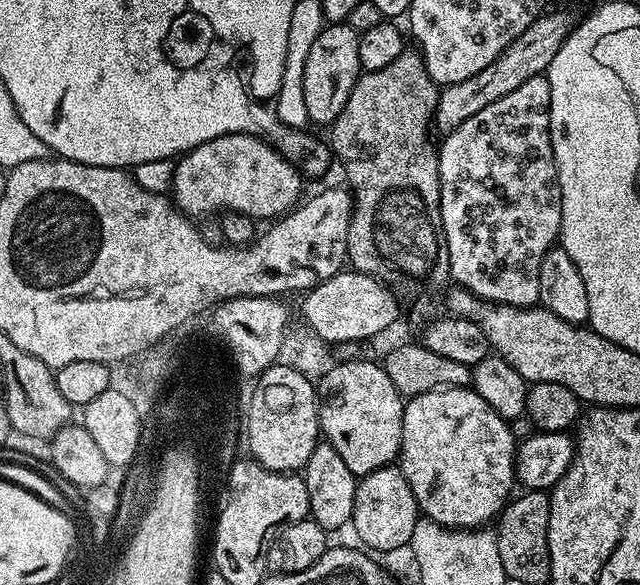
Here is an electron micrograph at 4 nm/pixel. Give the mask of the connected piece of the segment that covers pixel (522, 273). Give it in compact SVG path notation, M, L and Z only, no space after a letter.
M539 76L532 80L524 80L524 84L520 84L520 88L516 88L516 92L508 92L508 96L496 100L496 104L488 104L488 108L480 108L480 112L476 112L476 116L468 116L468 120L464 120L464 124L460 124L460 128L456 128L441 139L442 150L440 146L437 151L438 171L440 172L440 212L450 257L450 277L461 289L470 291L475 297L482 298L487 303L529 308L539 305L540 266L546 254L555 249L562 232L562 197L558 187L554 145L550 139L551 100L549 77Z

